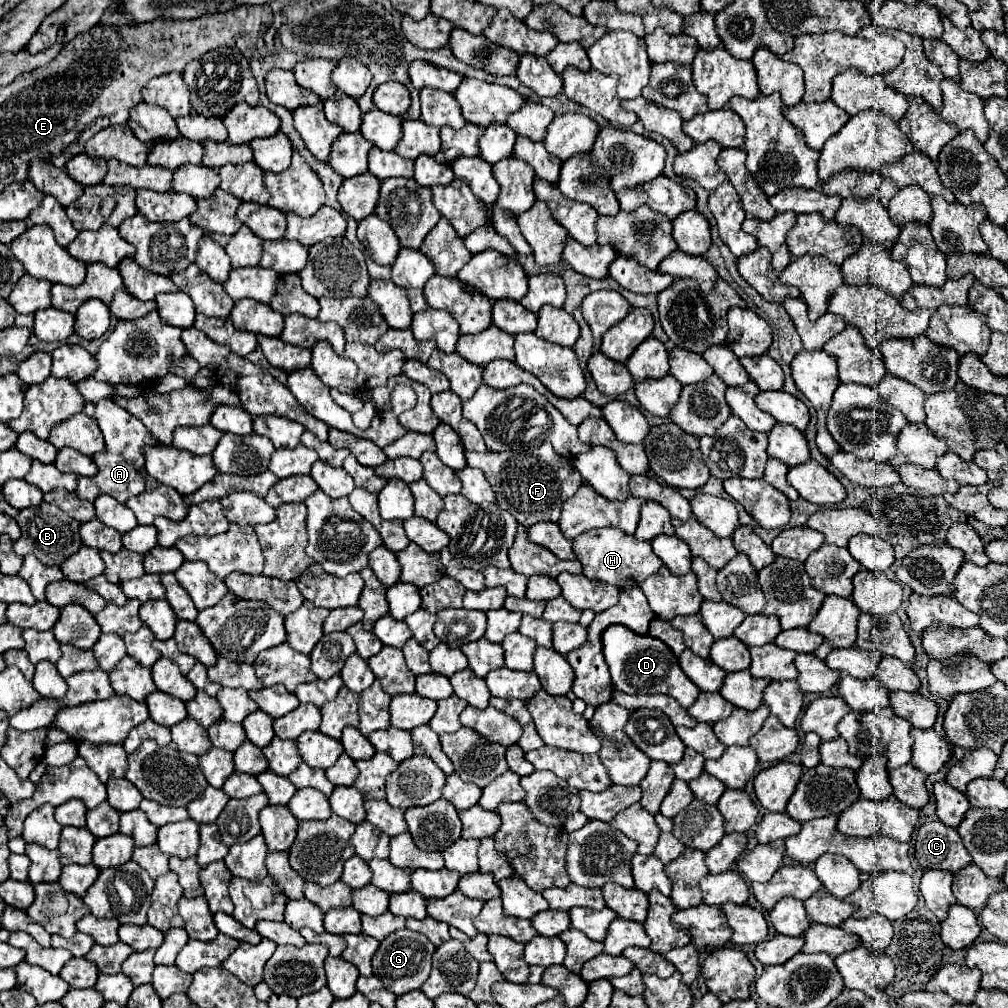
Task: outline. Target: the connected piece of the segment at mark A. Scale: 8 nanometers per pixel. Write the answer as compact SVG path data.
M104 398L96 402L96 414L94 418L98 420L98 426L104 434L106 440L106 448L104 452L98 452L98 456L92 456L92 460L98 466L98 474L92 478L82 478L78 476L78 486L76 486L76 494L82 500L94 502L98 494L108 494L112 498L116 498L118 502L126 502L128 498L144 492L144 478L146 478L146 468L144 468L144 458L142 458L142 448L146 444L160 444L156 442L150 432L146 432L146 428L134 418L130 416L130 412L126 412L124 408L118 408L118 404L112 398Z

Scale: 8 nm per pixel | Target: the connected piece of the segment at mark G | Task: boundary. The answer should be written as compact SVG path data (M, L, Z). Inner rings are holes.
M408 928L392 932L390 936L386 936L380 942L380 948L376 950L376 954L372 958L374 976L378 976L384 982L384 988L394 992L396 996L418 990L430 974L430 962L432 962L432 952L434 950L436 950L434 944L418 932L412 932Z

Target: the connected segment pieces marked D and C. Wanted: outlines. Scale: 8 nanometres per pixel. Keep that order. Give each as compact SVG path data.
M614 624L602 634L602 642L612 682L618 690L628 694L668 694L676 698L684 708L692 706L694 700L698 698L700 690L682 672L682 668L678 666L678 658L662 640L652 636L640 636L628 630L626 626Z
M934 820L934 822L926 822L918 828L916 832L916 842L914 842L914 848L916 848L916 860L918 864L924 868L924 870L946 870L946 872L958 872L962 870L964 866L968 866L972 862L972 856L968 854L968 850L964 848L962 844L962 838L960 834L956 832L956 828L950 828L950 826L942 826L940 820Z

